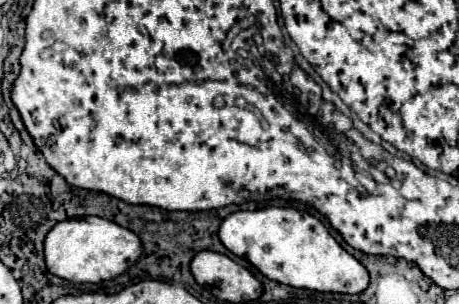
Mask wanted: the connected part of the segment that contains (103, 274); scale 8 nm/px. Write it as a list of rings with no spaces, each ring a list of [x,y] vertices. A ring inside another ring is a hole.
[[[98,216],[64,220],[56,224],[44,240],[46,266],[54,276],[70,282],[102,282],[126,272],[142,254],[140,240],[134,232]]]

